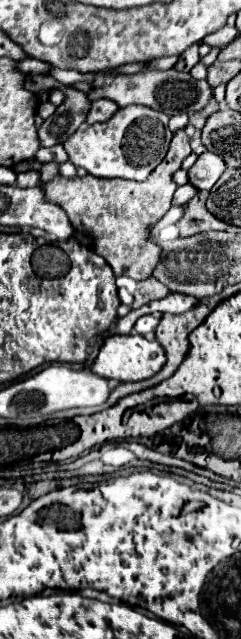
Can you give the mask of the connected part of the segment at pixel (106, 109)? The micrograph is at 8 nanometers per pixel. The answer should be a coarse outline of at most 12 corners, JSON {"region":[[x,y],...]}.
{"region":[[108,98],[92,102],[88,124],[106,122],[118,112],[118,104]]}

